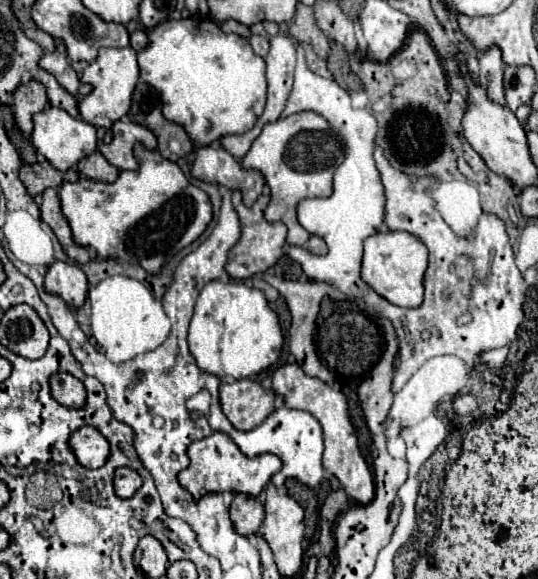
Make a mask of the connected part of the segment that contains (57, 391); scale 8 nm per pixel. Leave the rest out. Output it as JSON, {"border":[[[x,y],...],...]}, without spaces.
{"border":[[[56,374],[50,378],[52,398],[66,408],[82,408],[86,404],[86,388],[72,374]]]}

